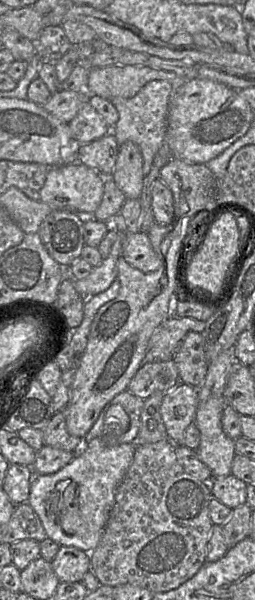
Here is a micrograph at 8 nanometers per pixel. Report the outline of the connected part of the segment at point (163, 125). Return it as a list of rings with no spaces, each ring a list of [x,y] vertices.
[[[152,80],[146,83],[132,98],[113,98],[111,103],[118,111],[118,121],[112,128],[112,133],[118,145],[131,141],[138,145],[143,158],[143,174],[149,174],[151,165],[159,150],[167,129],[167,115],[170,96],[174,86],[166,80]]]

